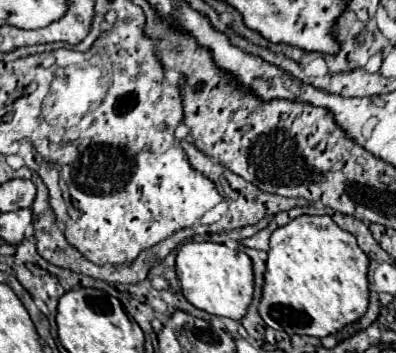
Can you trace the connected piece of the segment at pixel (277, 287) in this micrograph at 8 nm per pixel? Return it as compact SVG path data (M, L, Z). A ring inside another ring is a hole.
M300 215L288 225L278 227L270 237L270 249L266 259L262 301L258 313L262 321L288 335L312 335L326 337L340 331L344 325L358 321L368 309L368 257L356 245L354 235L342 231L328 215Z

